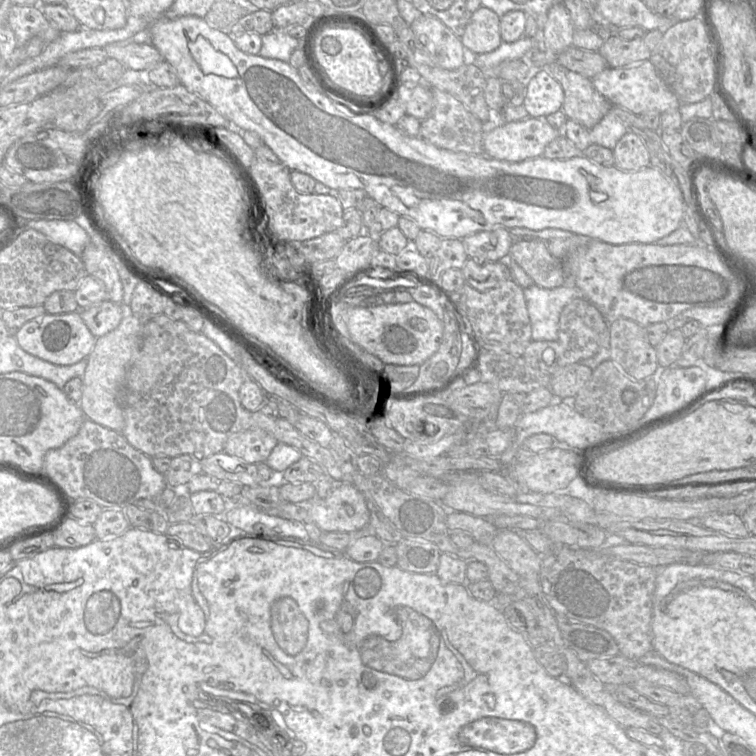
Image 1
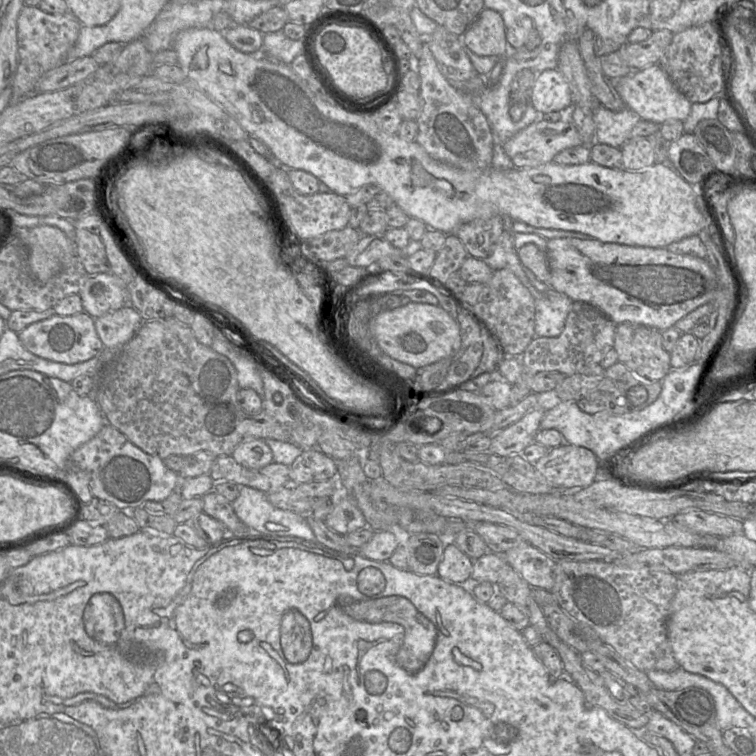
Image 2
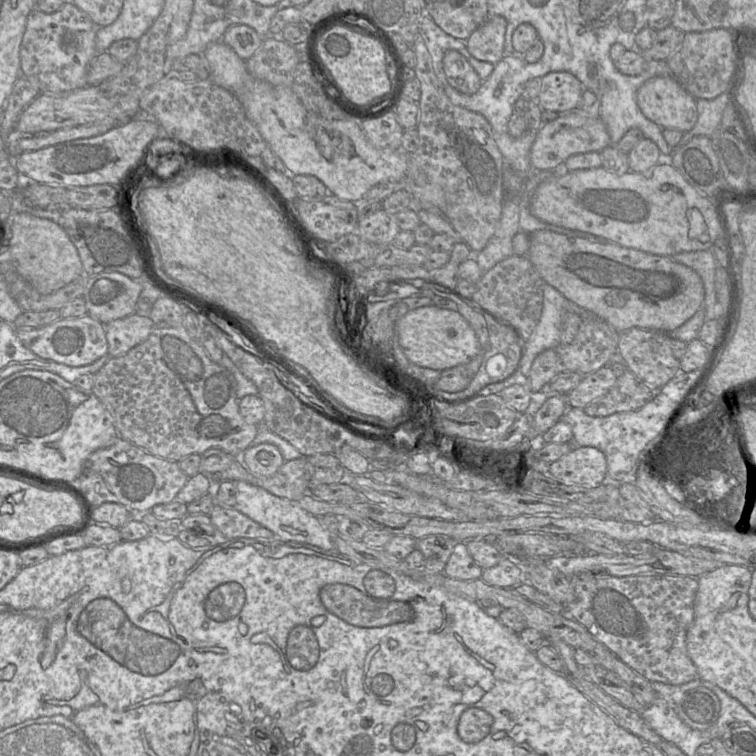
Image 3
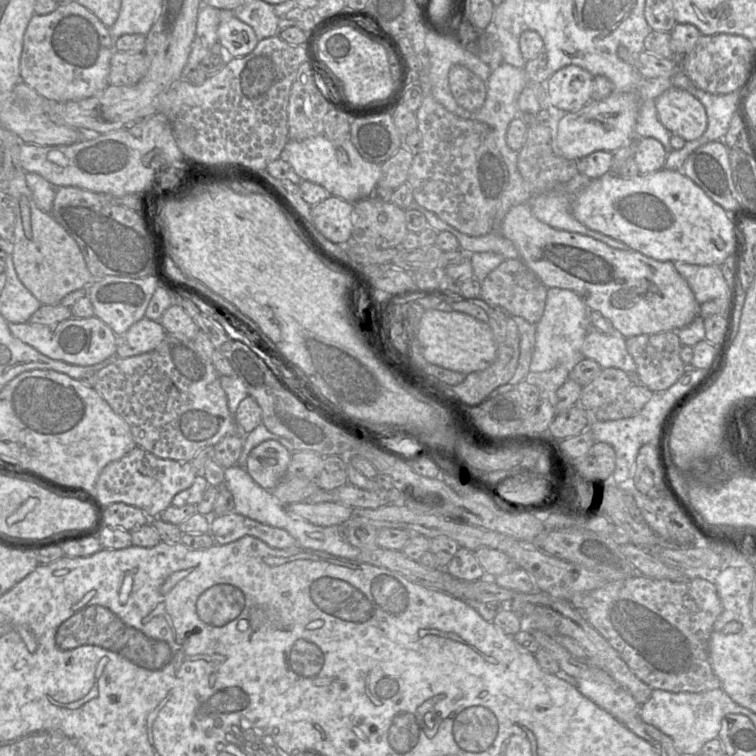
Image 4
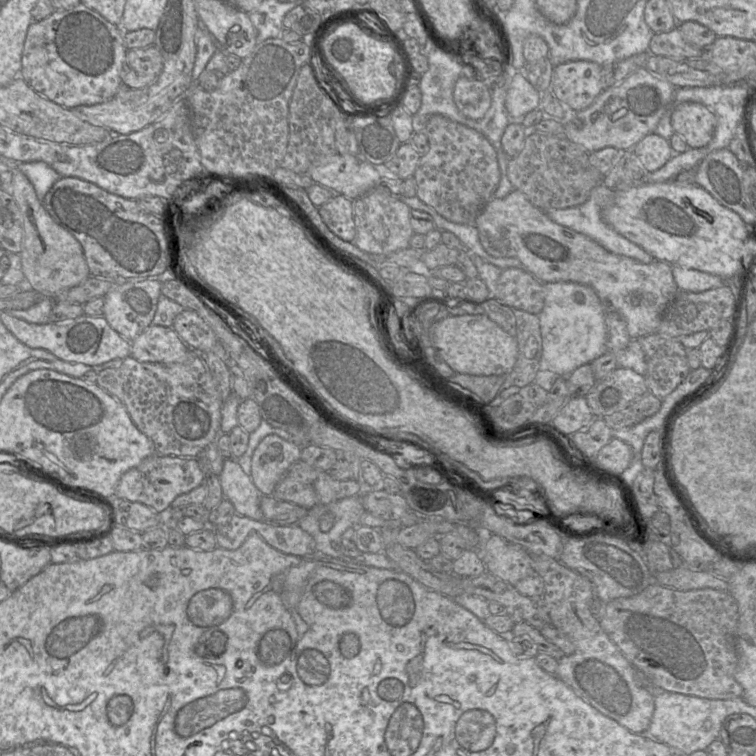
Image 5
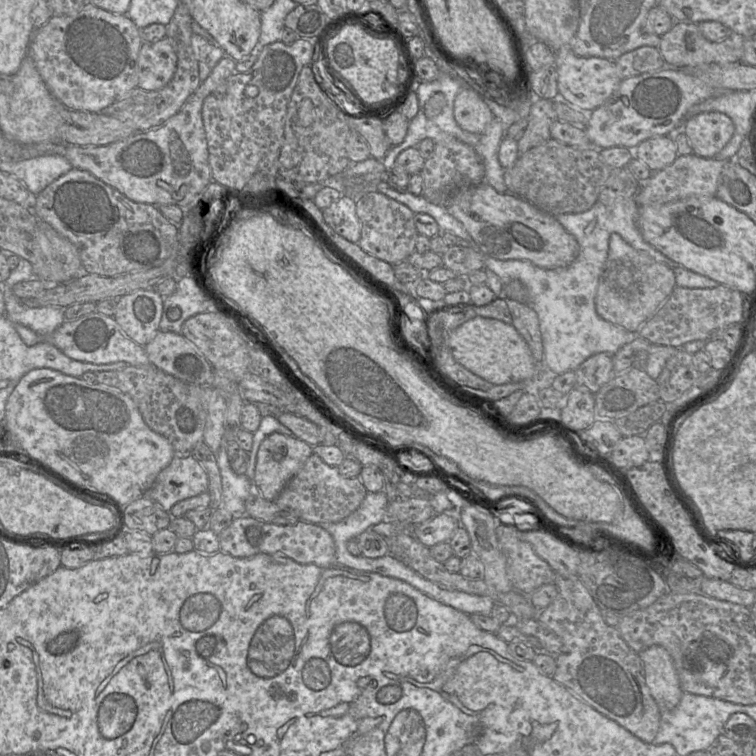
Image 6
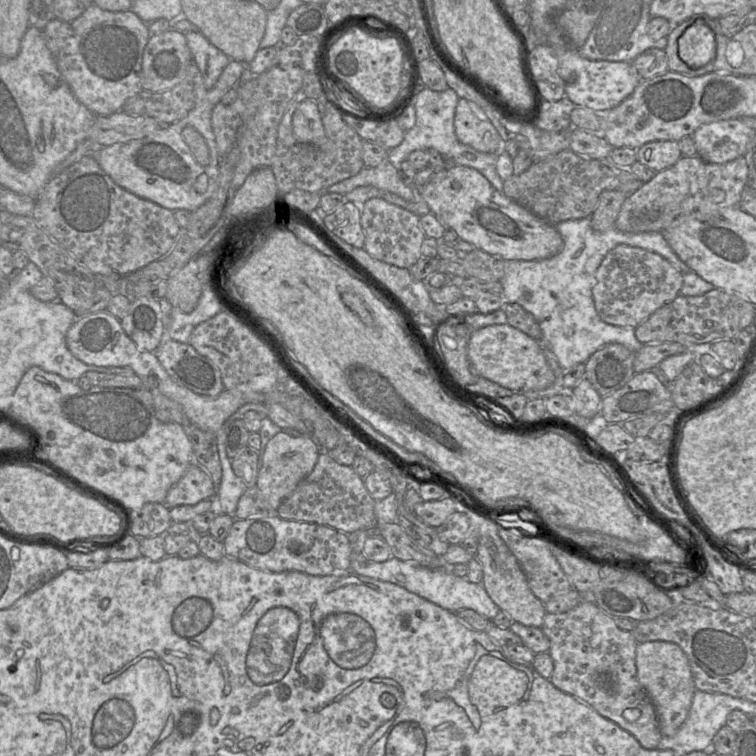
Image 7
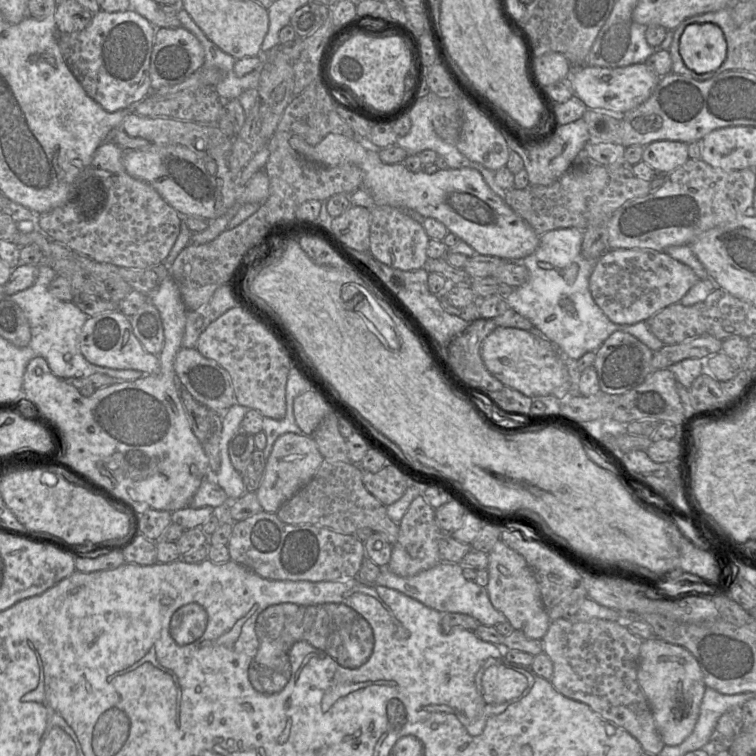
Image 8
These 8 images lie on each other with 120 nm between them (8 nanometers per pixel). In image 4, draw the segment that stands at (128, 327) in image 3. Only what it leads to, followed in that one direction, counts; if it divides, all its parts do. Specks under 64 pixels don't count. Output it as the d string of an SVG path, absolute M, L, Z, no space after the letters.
M146 317L134 323L125 333L116 337L118 358L128 358L154 350L167 332L159 321Z

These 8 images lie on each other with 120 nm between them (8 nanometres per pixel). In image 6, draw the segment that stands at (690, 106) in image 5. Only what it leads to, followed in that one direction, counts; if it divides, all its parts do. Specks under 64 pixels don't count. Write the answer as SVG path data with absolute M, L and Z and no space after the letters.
M712 111L687 116L681 130L689 140L693 154L713 158L730 141L735 126L726 114Z

